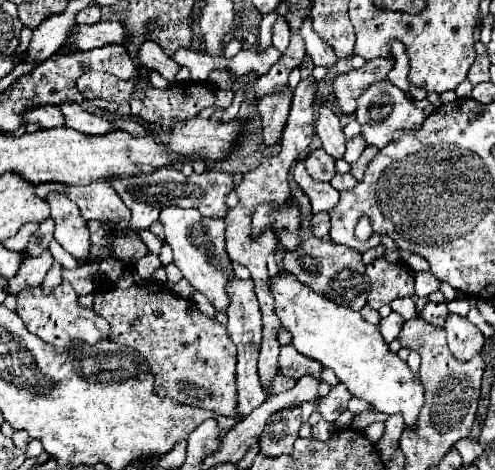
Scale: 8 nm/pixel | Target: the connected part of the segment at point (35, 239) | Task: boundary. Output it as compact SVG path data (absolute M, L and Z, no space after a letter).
M45 219L45 221L41 221L39 223L39 229L33 233L33 237L29 239L29 245L27 245L27 255L29 257L37 257L37 255L41 255L47 247L49 247L49 243L51 243L51 239L53 239L53 221L51 219Z

